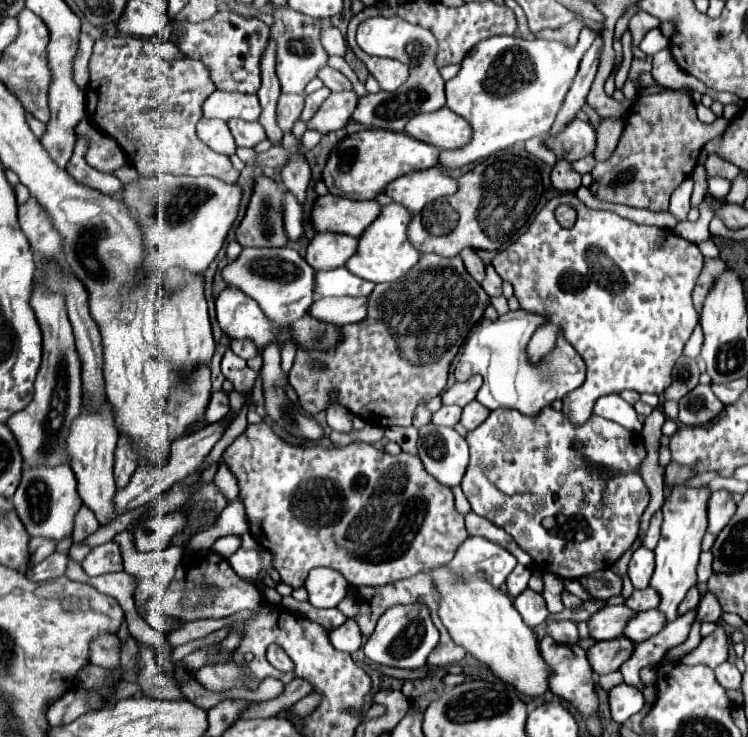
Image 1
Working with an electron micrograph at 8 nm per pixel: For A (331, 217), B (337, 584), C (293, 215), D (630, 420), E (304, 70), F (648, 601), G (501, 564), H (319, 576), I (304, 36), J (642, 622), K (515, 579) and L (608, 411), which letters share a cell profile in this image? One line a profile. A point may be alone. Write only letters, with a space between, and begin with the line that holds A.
A
B H
C
D L
E I
F
G
J
K

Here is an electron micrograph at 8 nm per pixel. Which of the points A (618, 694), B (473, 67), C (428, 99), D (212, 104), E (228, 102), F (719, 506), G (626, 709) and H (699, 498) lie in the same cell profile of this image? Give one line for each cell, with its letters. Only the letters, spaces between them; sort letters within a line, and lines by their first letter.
A G
B
C
D E
F
H

